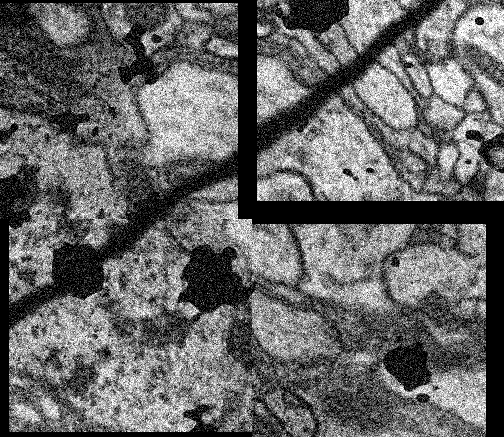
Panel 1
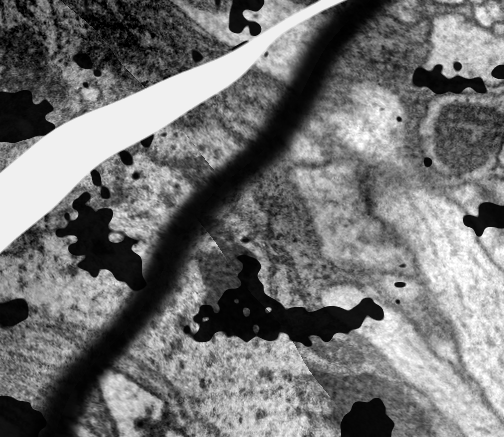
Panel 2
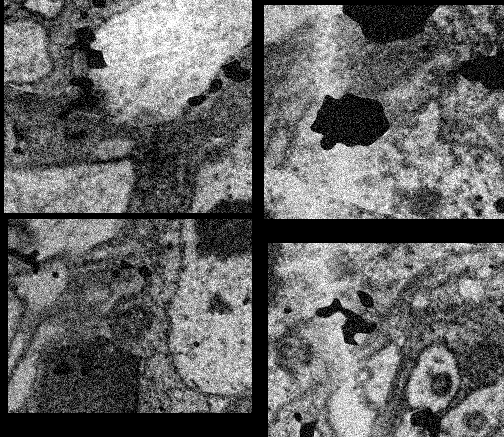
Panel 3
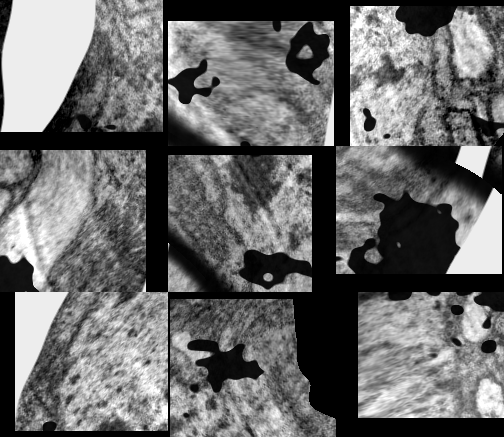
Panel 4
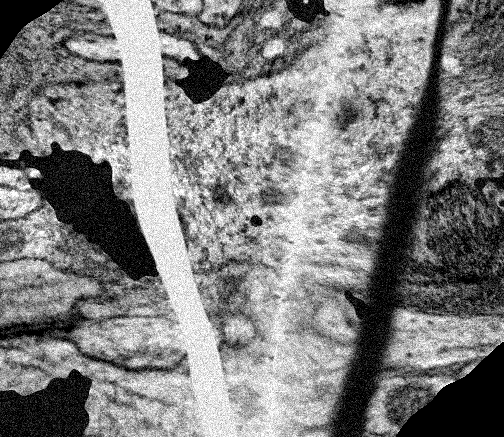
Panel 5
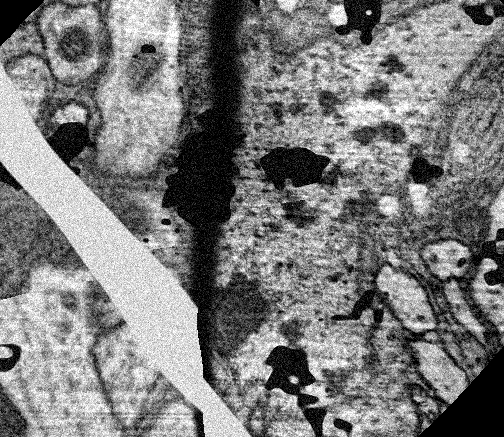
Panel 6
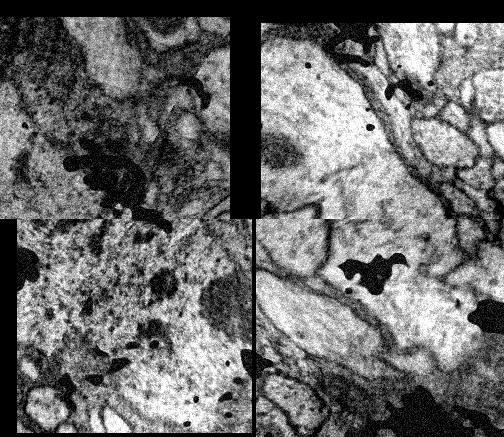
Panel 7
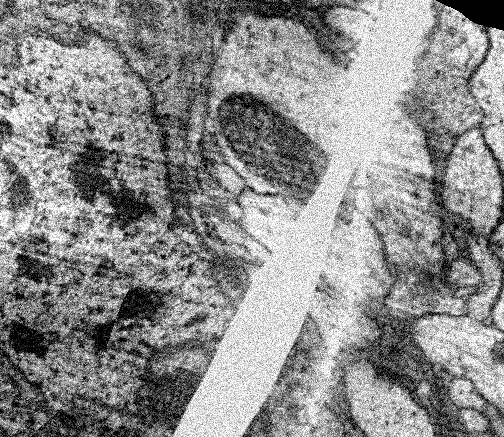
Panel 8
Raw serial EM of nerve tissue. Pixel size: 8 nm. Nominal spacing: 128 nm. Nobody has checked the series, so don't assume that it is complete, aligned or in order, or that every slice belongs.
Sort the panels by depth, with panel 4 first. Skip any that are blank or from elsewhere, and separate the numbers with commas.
4, 3, 2, 6, 5, 7, 1, 8

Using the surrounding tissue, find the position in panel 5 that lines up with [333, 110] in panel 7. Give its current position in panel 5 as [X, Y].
[305, 424]

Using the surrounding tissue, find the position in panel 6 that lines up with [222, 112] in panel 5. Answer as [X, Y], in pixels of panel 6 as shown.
[333, 252]

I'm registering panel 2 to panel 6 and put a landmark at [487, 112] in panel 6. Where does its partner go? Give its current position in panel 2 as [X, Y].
[47, 373]

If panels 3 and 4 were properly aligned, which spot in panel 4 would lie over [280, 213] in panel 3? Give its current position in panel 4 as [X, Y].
[111, 409]

